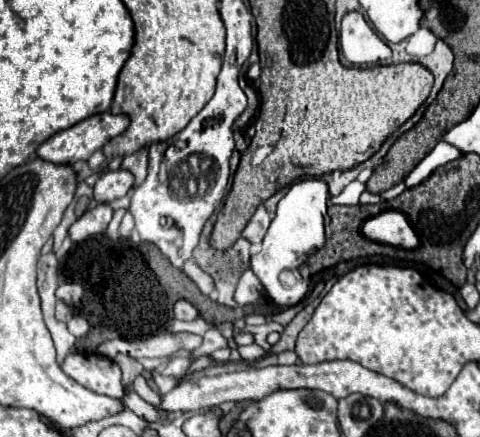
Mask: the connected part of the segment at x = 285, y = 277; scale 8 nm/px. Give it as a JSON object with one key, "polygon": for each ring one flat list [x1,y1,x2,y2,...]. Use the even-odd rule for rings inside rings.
{"polygon":[[304,179,294,183,278,203,276,217,262,241,262,251,250,259,250,267,262,281,266,295,280,307,292,307,308,293,308,283,300,275,300,265,312,251,324,245,324,213,328,197,328,185,322,179]]}

